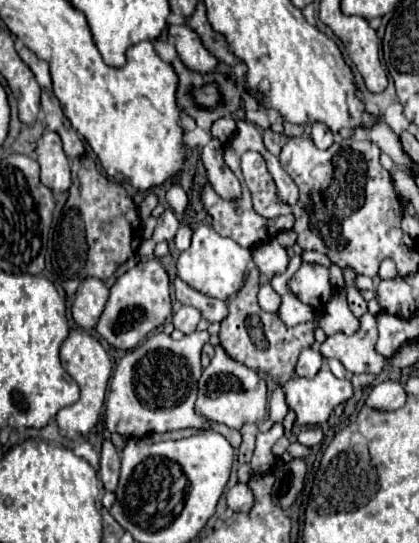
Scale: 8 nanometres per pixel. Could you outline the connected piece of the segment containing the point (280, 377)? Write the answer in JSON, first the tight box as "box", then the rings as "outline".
{"box":[221,268,315,386],"outline":[[[253,268],[247,274],[247,280],[239,294],[229,300],[229,314],[221,322],[221,346],[225,352],[235,358],[237,362],[249,366],[251,370],[265,372],[275,380],[275,386],[283,386],[287,380],[291,380],[299,352],[303,348],[313,346],[313,328],[315,322],[303,322],[297,326],[285,326],[277,314],[261,310],[257,304],[257,290],[259,290],[259,270]]]}

